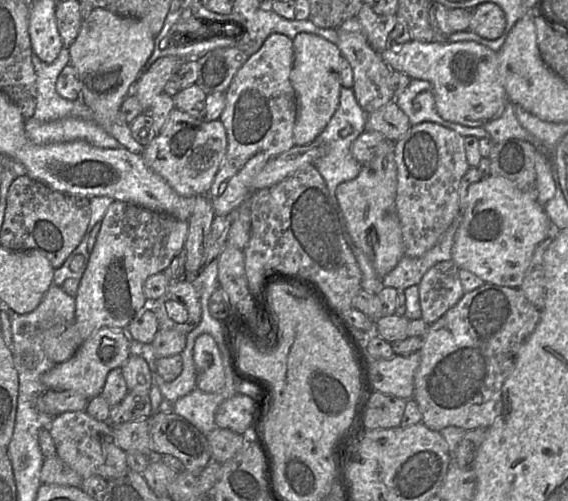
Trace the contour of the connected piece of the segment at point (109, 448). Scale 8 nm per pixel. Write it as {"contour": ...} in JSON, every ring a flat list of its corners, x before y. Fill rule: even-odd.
{"contour":[[85,411,64,412,53,418,49,433,57,455,82,479,93,475,114,479,124,476,129,470,126,452,116,445,109,421,98,421]]}

